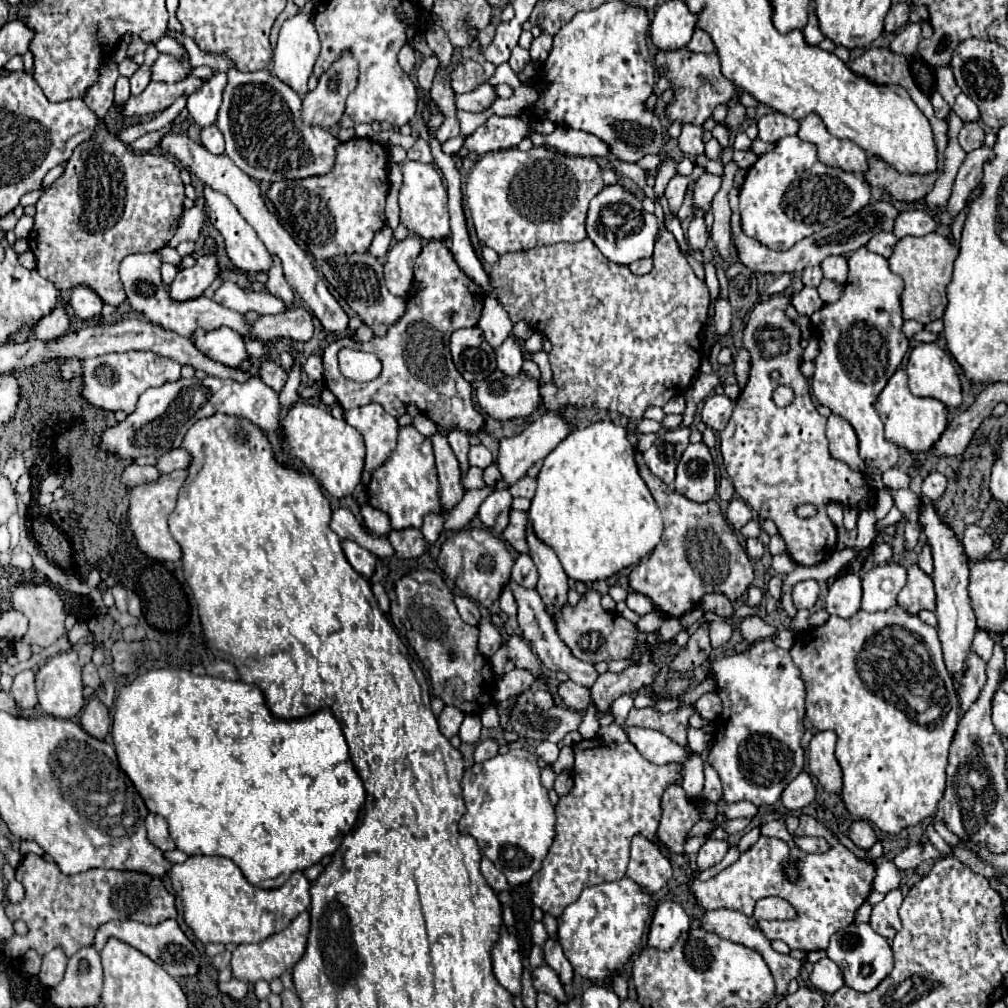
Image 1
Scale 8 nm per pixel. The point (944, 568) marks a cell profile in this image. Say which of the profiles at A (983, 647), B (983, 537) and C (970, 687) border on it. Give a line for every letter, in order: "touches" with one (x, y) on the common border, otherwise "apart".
A: touches (973, 639)
B: touches (965, 555)
C: touches (965, 665)

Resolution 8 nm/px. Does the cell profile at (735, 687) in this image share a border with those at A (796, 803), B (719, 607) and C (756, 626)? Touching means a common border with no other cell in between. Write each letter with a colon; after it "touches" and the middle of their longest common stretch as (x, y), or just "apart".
A: touches (789, 783)
B: apart
C: touches (751, 644)

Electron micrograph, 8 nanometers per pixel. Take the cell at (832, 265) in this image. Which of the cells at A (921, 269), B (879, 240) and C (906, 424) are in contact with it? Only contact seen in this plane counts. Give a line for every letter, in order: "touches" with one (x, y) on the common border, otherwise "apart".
A: apart
B: apart
C: apart

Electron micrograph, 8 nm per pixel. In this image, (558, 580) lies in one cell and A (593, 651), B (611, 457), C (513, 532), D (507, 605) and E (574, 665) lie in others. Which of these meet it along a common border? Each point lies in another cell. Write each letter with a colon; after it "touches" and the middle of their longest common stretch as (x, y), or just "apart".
A: touches (559, 609)
B: touches (551, 548)
C: touches (525, 538)
D: apart
E: touches (542, 601)

